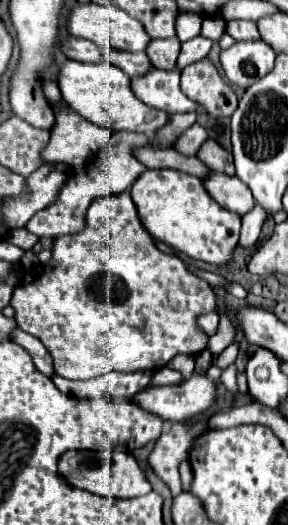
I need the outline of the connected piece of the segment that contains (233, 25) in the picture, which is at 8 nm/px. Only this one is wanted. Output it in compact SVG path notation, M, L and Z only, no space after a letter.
M247 19L225 21L225 33L229 33L235 41L259 41L261 39L255 21L247 21Z

